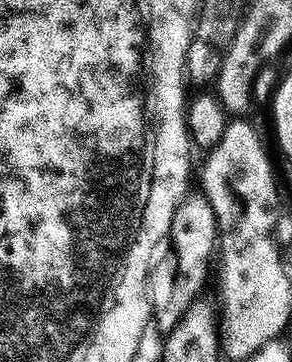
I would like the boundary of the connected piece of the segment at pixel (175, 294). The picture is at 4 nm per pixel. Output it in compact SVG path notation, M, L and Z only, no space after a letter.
M188 194L184 196L183 201L179 203L177 210L173 214L169 237L170 244L171 249L167 253L164 251L154 261L151 274L147 277L147 293L149 294L149 302L151 303L151 315L154 323L156 325L159 323L163 327L163 330L170 330L175 327L175 324L180 322L191 304L197 300L197 297L200 295L198 292L207 280L207 259L210 258L211 251L213 256L217 248L217 225L215 215L213 214L213 206L209 206L206 196L202 194L196 194L196 196Z

